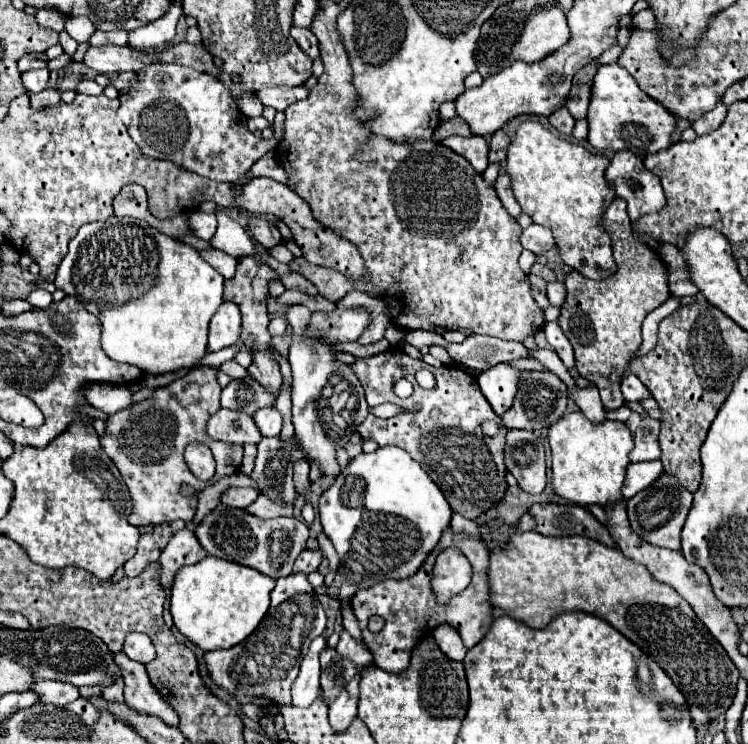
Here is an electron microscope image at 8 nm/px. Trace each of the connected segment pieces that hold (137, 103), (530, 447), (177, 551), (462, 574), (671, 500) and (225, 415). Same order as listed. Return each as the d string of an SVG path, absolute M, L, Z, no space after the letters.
M148 65L142 73L136 73L134 79L120 91L120 119L126 125L130 137L140 147L146 157L166 159L176 165L186 167L202 177L212 181L238 181L246 171L258 161L266 151L276 147L276 139L264 141L256 139L254 133L246 127L246 117L238 111L232 93L222 85L220 79L194 71L182 65Z
M510 429L506 435L506 449L504 449L504 463L506 469L516 477L520 489L526 493L542 493L546 487L546 457L544 457L544 447L542 453L534 447L536 435L532 431L520 431L520 429Z
M188 529L176 531L176 535L170 539L170 543L166 545L166 549L162 551L158 565L160 565L160 585L162 589L168 593L176 573L184 567L184 565L194 565L200 559L204 559L208 553L202 549L202 545L198 543L196 535Z
M444 549L436 557L436 565L432 573L434 595L442 603L446 603L450 601L450 597L458 595L464 587L468 586L470 577L472 577L472 569L466 557L458 553L458 549Z
M662 473L658 481L654 481L654 485L650 485L648 489L642 489L642 493L626 501L632 529L648 543L666 547L666 549L676 549L676 551L680 549L680 531L684 527L690 507L692 507L692 493L686 487L678 485L678 479L670 477L668 473Z
M220 409L210 417L208 435L218 441L236 443L236 445L258 443L262 439L258 427L254 425L252 415L244 411L230 411L230 409Z

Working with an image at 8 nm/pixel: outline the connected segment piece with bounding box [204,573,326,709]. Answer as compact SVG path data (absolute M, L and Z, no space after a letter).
M294 573L276 581L272 591L272 607L258 625L258 629L232 649L208 651L204 655L212 681L236 695L238 701L246 701L266 709L266 705L290 705L290 685L298 675L298 667L304 657L304 645L322 635L326 629L326 615L316 599L314 587L308 589L304 573Z

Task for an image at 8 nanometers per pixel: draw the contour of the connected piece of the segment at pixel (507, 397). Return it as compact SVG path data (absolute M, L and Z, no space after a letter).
M498 363L478 375L478 385L484 397L490 401L496 415L506 413L514 403L522 371L510 367L510 363Z

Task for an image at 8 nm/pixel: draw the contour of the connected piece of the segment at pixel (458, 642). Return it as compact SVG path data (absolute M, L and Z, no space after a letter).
M438 625L434 629L434 639L440 645L440 649L454 661L464 661L468 649L462 645L462 639L458 637L458 631L452 625Z

